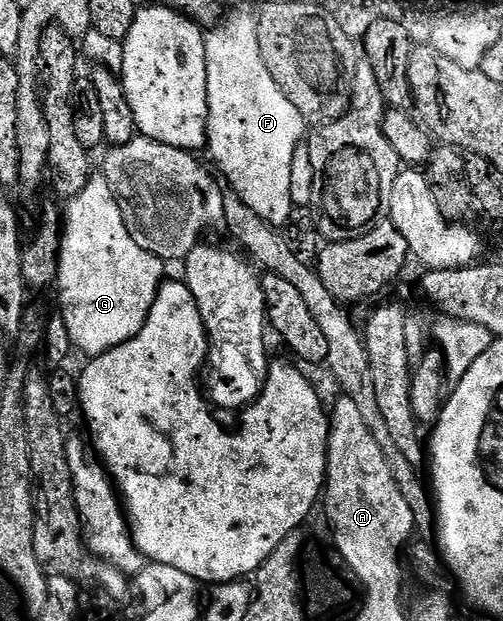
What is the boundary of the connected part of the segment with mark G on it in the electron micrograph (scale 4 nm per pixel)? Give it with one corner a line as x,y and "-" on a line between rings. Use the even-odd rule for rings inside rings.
103,175
93,176
87,187
79,191
79,195
68,198
66,205
69,206
64,206
63,209
61,261
57,265
55,282
56,288
61,288
59,313
67,323
73,349
86,353
86,358
92,359
139,335
166,276
167,265
160,257
143,251
143,247
135,243
131,231
127,231
127,223
123,219
123,211
119,207
117,197

